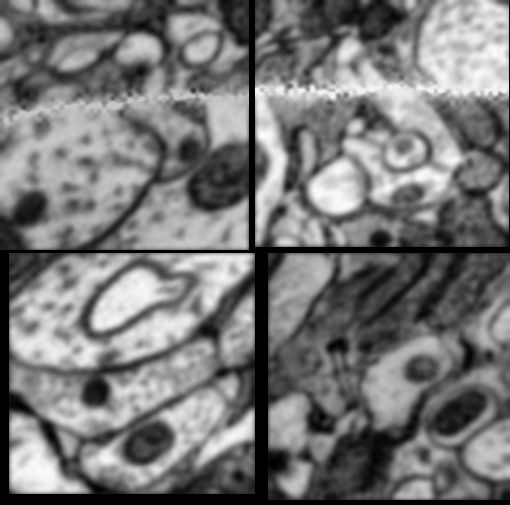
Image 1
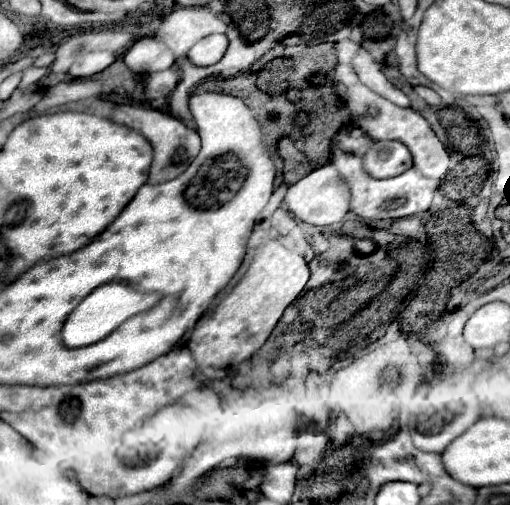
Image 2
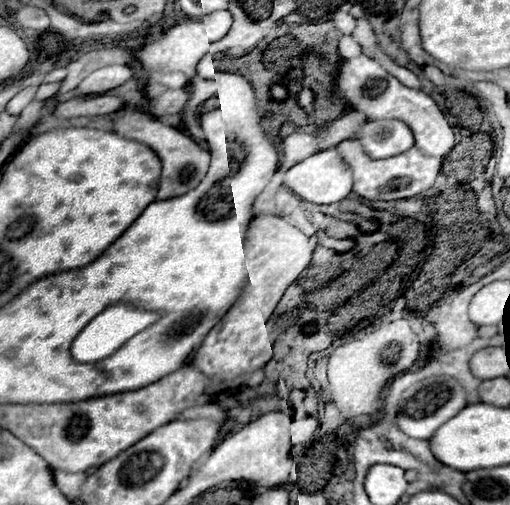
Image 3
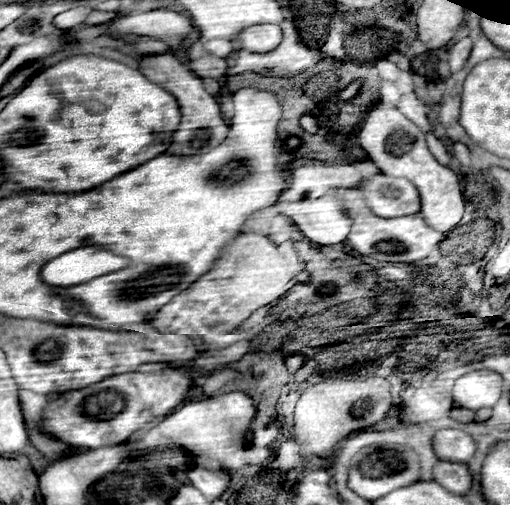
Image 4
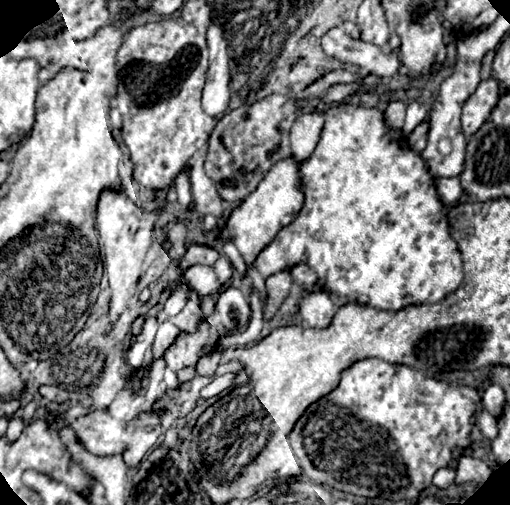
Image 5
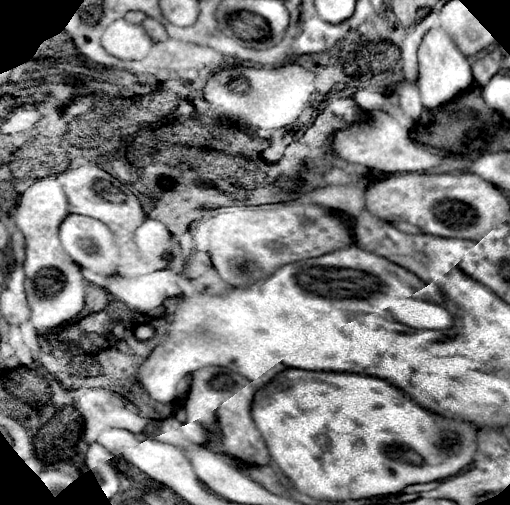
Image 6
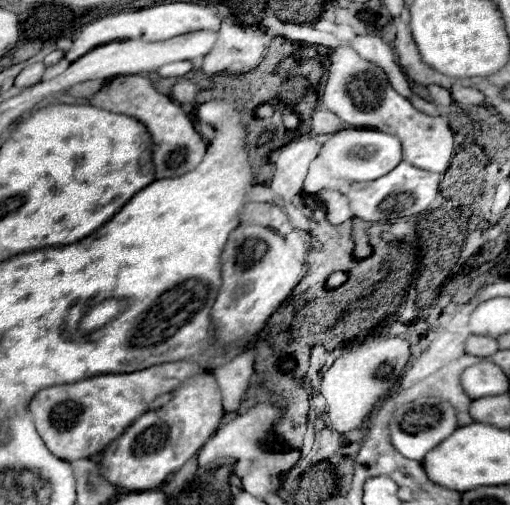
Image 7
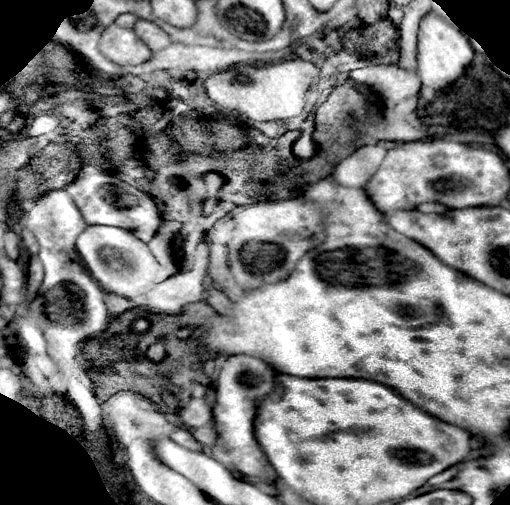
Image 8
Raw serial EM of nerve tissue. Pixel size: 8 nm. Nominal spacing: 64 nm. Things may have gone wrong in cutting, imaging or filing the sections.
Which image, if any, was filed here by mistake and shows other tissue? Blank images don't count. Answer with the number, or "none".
5

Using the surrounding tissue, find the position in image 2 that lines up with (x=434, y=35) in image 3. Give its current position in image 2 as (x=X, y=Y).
(x=429, y=55)

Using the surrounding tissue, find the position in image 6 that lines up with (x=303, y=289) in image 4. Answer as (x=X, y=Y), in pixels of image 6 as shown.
(x=205, y=199)

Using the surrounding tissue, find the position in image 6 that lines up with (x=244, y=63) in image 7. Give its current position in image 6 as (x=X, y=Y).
(x=108, y=399)

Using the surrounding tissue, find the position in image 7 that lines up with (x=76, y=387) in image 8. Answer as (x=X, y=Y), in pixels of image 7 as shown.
(x=297, y=32)

